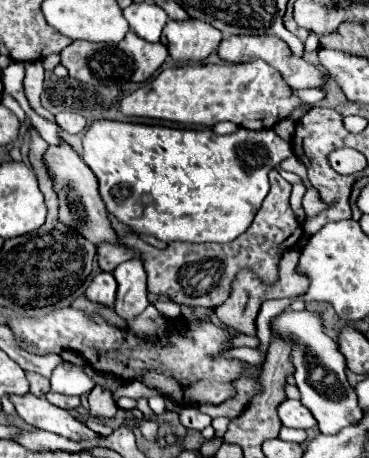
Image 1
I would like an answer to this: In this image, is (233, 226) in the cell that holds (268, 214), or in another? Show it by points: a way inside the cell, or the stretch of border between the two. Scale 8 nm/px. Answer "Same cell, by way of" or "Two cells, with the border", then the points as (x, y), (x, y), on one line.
Two cells, with the border (211, 243), (229, 244), (244, 234), (254, 221), (258, 210), (262, 207), (262, 202), (266, 199), (270, 187)

